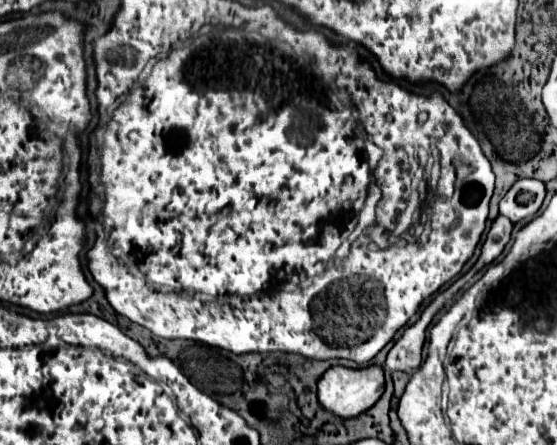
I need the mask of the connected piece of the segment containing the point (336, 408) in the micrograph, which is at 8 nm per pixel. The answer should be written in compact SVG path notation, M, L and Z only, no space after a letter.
M330 367L318 381L320 405L342 419L354 419L360 413L368 411L380 399L382 393L384 393L384 373L380 367L366 367L366 369Z

